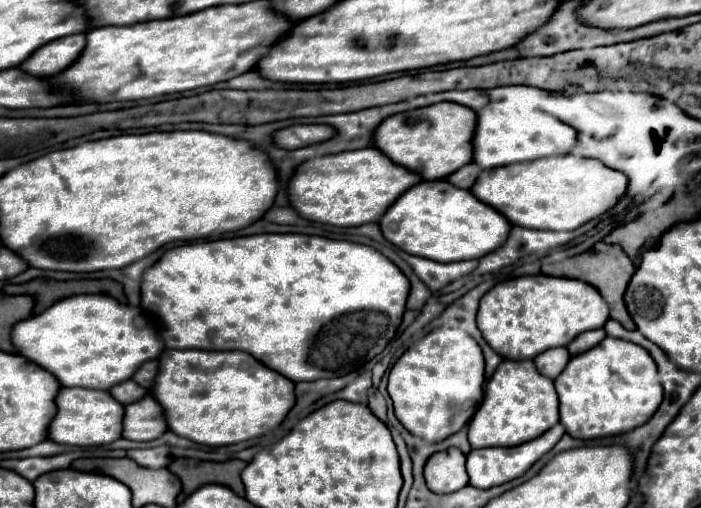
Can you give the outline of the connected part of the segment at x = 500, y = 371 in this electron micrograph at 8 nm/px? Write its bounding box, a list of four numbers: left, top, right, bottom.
[469,360,559,448]

